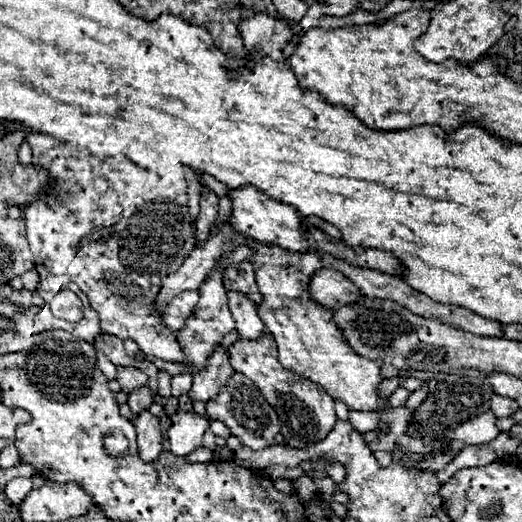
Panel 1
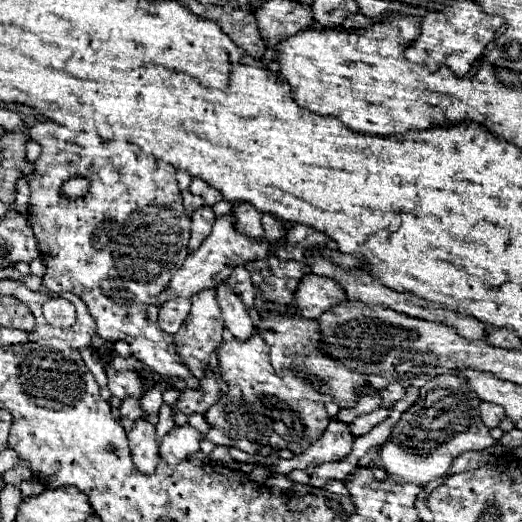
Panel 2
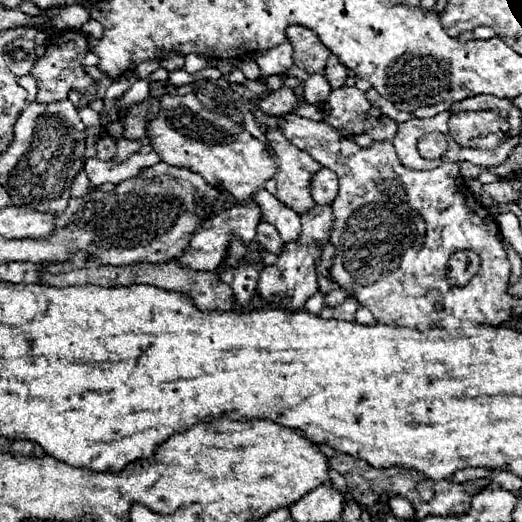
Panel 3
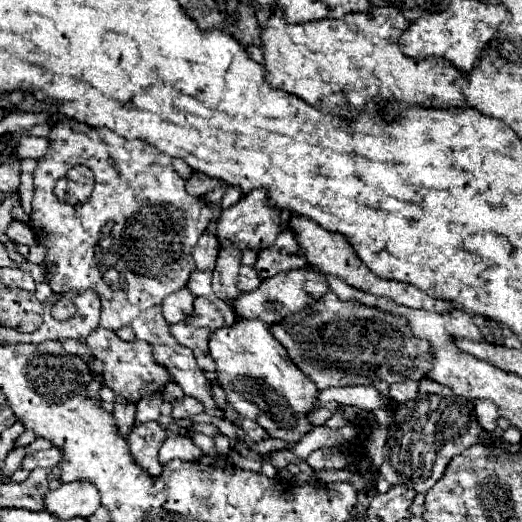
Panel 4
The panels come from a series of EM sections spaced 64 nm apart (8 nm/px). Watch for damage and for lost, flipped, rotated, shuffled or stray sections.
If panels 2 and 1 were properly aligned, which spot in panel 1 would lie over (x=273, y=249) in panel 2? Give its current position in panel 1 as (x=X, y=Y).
(x=281, y=240)

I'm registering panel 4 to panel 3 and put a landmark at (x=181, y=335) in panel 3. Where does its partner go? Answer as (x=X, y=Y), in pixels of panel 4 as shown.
(x=361, y=219)

